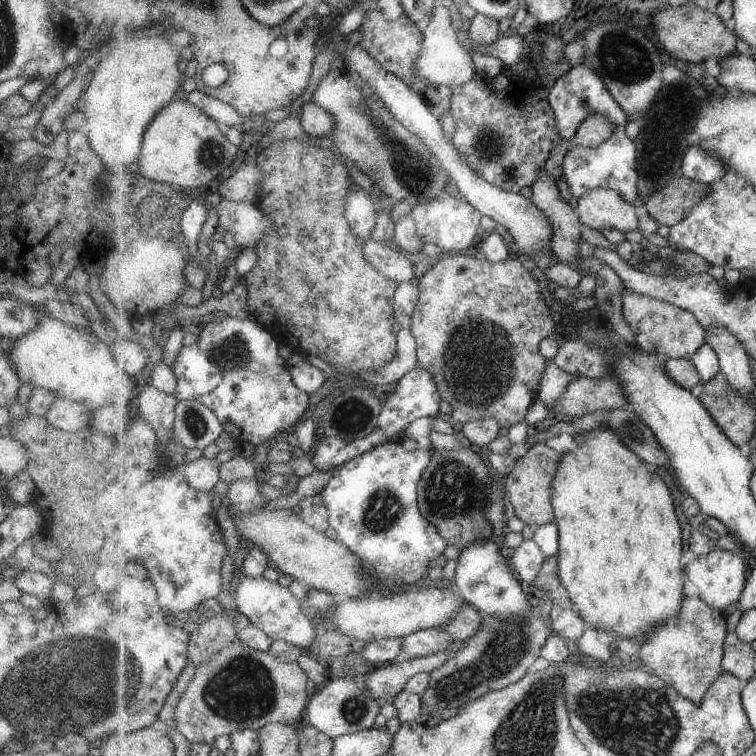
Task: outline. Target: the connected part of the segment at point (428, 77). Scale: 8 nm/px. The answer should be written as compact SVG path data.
M440 4L433 12L430 26L424 30L424 52L416 61L416 78L430 84L444 85L451 88L473 81L477 68L469 51L457 39L455 26L451 24L451 12Z

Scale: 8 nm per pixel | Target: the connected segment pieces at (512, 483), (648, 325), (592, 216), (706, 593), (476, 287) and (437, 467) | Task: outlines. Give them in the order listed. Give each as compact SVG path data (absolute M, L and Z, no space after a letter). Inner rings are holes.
M544 443L534 445L522 457L519 457L503 481L505 498L510 507L510 514L515 515L523 523L537 528L556 521L553 507L552 481L556 479L562 455L545 446Z
M626 287L622 293L622 302L624 320L633 331L639 348L647 354L657 354L662 359L691 359L699 348L708 343L708 332L693 312L651 296L639 296Z
M596 189L575 203L585 228L595 231L617 230L623 234L640 228L640 209L627 203L619 192Z
M720 549L701 558L690 557L686 566L686 578L697 587L698 597L713 609L723 613L732 604L739 608L741 596L748 587L747 558L741 558L741 554L731 554L727 550Z
M468 252L465 254L444 254L440 258L433 260L431 269L418 282L422 292L419 302L417 302L416 312L413 314L413 324L411 326L411 332L413 332L413 336L415 336L418 343L418 365L425 368L434 377L442 400L447 401L451 406L452 411L449 413L448 418L462 425L474 419L489 418L497 420L505 429L525 422L533 402L537 399L539 388L542 388L543 376L545 376L547 366L551 362L551 359L547 359L541 354L539 344L543 340L553 338L555 335L555 320L553 320L551 310L545 306L545 296L541 294L539 282L531 276L531 272L514 255L506 262L493 263L488 260L479 261L477 258L473 258L472 253Z
M457 448L456 450L433 449L432 462L426 469L419 482L419 502L421 513L439 530L441 537L448 544L455 546L461 551L467 550L469 546L477 544L479 540L490 540L495 537L495 528L485 516L485 508L489 506L489 494L491 494L492 479L487 464L481 460L479 454L471 452L471 448Z

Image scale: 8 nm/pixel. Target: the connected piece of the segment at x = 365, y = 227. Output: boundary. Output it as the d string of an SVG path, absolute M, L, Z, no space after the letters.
M364 190L351 192L345 213L353 235L365 243L371 241L371 234L375 231L378 219L372 197Z

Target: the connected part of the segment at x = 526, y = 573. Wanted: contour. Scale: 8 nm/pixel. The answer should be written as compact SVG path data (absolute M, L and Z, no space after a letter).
M530 539L525 540L517 550L513 550L509 562L513 564L514 573L519 577L521 583L533 584L547 558L541 551L539 544L534 539Z

